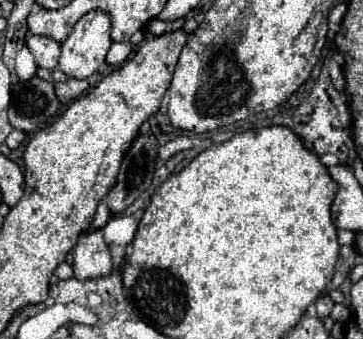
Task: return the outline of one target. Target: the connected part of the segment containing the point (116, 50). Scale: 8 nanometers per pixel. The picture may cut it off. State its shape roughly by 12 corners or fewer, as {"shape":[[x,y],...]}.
{"shape":[[113,42],[107,64],[117,66],[132,53],[128,42]]}

